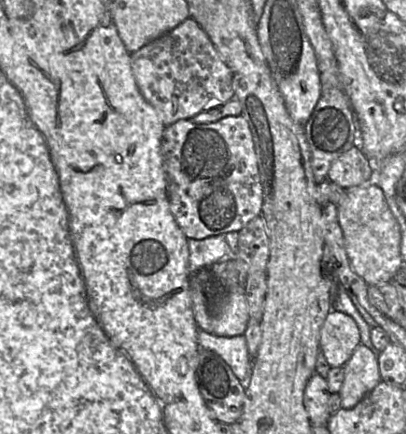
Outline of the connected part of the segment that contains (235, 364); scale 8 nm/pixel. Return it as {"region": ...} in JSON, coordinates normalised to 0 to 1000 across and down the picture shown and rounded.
{"region":[[[490,756],[488,758],[488,788],[490,788],[490,800],[517,804],[532,811],[567,843],[579,866],[594,878],[606,903],[606,894],[611,892],[616,869],[621,864],[623,825],[618,825],[618,820],[613,818],[608,788],[606,788],[606,779],[601,770],[581,772],[571,776],[534,774],[530,770],[520,770]]]}

